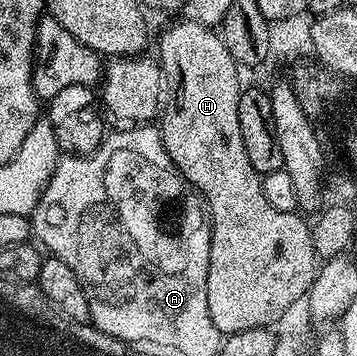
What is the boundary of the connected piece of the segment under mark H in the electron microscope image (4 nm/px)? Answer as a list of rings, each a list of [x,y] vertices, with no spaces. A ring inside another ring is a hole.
[[[195,18],[189,20],[177,20],[161,36],[161,56],[159,63],[163,73],[164,83],[173,91],[173,97],[168,97],[167,103],[163,108],[163,115],[159,120],[161,137],[169,157],[175,162],[175,166],[180,170],[181,175],[196,191],[200,192],[205,198],[205,203],[209,209],[213,233],[211,234],[211,254],[209,255],[209,278],[207,280],[207,305],[210,307],[211,320],[216,327],[224,334],[237,331],[251,330],[252,327],[268,328],[272,325],[285,310],[300,295],[308,293],[309,287],[313,284],[313,279],[317,277],[319,267],[319,257],[313,248],[311,228],[301,216],[296,216],[293,212],[284,212],[281,208],[276,208],[269,201],[269,196],[265,193],[265,188],[261,185],[263,180],[262,173],[251,166],[251,158],[247,158],[247,150],[243,150],[243,134],[239,134],[239,98],[243,91],[239,66],[231,58],[227,46],[223,46],[220,35],[210,25],[200,24]]]

